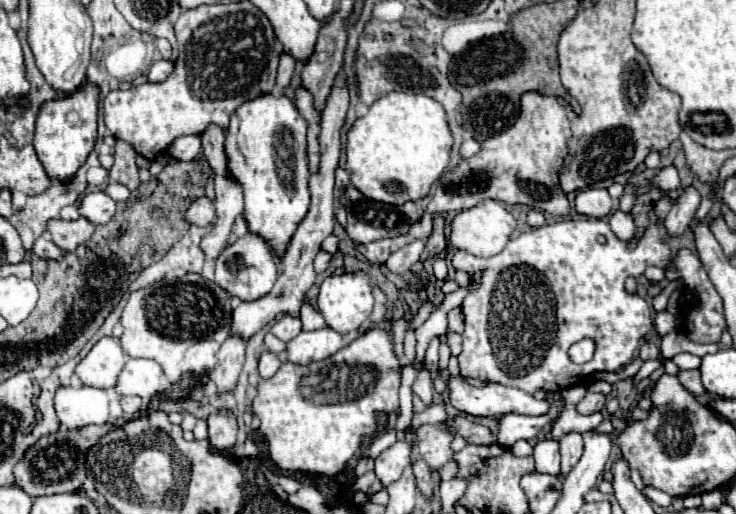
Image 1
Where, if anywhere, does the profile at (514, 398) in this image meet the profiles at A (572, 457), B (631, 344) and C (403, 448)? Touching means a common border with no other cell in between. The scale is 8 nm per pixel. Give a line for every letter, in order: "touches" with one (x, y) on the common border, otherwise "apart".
A: apart
B: touches (512, 386)
C: apart

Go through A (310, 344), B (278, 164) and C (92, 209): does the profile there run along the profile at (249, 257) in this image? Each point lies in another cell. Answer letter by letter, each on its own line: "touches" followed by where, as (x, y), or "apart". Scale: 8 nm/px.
A: apart
B: touches (266, 241)
C: apart

